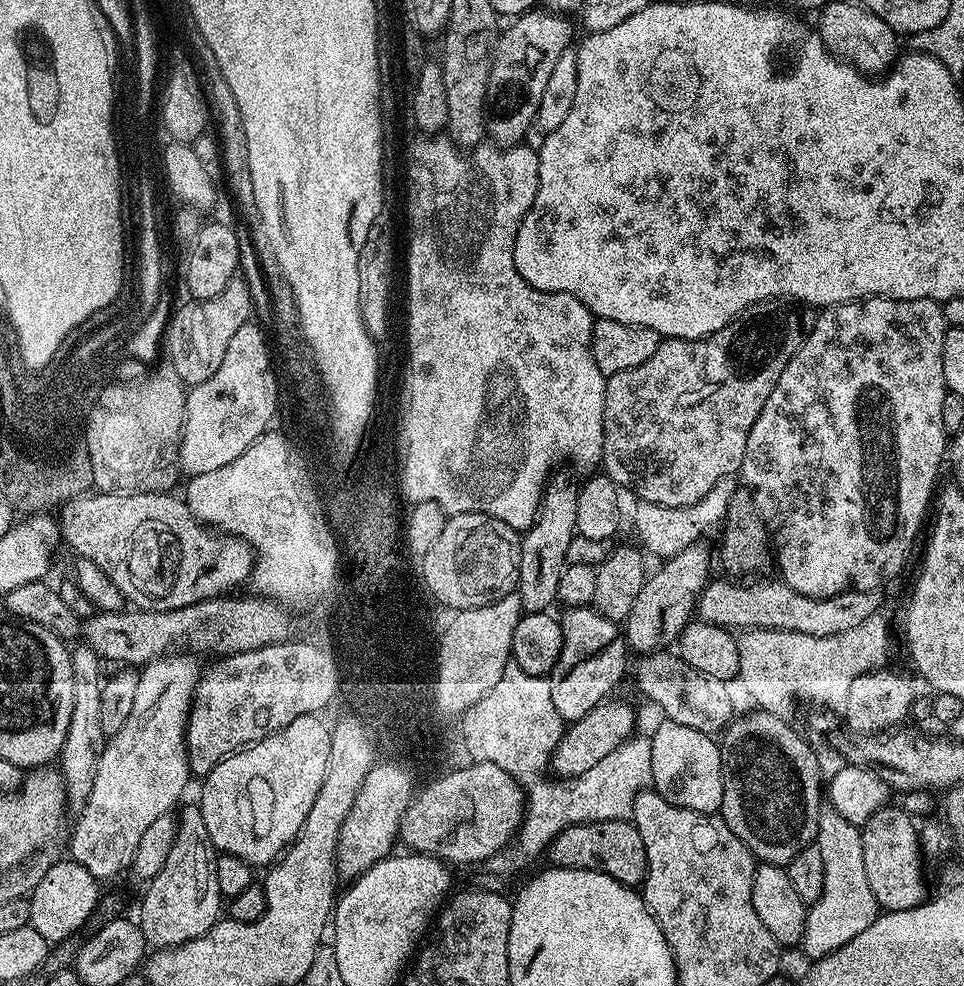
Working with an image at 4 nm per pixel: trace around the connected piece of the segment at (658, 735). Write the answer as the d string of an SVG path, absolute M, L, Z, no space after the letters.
M661 719L656 733L651 733L652 779L651 787L674 806L695 812L719 813L722 806L723 771L720 745L711 735L678 726L678 722Z

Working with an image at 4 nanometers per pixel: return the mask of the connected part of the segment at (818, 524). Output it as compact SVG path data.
M885 296L834 304L819 315L813 324L811 321L800 348L794 358L790 358L786 370L782 370L778 386L770 390L770 398L766 398L762 414L758 414L758 422L754 422L750 430L739 475L744 476L743 487L754 494L754 506L758 506L758 514L762 514L768 528L774 564L780 567L779 579L798 590L798 594L826 598L849 590L876 590L883 580L898 575L916 544L924 515L927 512L929 515L938 488L936 479L940 476L940 463L943 465L946 460L946 433L942 426L942 398L946 391L942 374L942 342L946 321L941 301L887 300Z

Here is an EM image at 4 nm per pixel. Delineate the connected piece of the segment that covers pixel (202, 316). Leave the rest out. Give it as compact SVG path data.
M237 278L230 282L230 286L226 286L226 290L222 290L222 294L214 294L214 298L205 300L189 299L187 303L177 312L175 310L171 313L162 336L162 344L165 349L168 347L168 356L172 359L169 360L170 366L178 370L178 378L182 378L185 385L195 386L206 382L206 378L210 378L218 370L218 366L222 366L222 358L226 358L230 338L234 338L235 332L253 319L252 288L243 278Z

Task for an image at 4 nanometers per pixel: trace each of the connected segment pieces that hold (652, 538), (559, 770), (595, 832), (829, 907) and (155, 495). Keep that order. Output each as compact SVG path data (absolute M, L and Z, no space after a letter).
M732 478L714 482L714 486L710 486L710 494L690 506L658 506L654 502L639 501L635 505L636 513L632 516L636 523L636 532L640 535L639 543L649 553L652 551L654 555L660 556L659 558L676 556L692 544L701 543L705 539L703 536L723 521L726 506L730 506L730 494L734 494L736 487L737 481Z
M609 698L600 704L590 714L571 721L567 725L564 737L558 742L556 751L550 757L550 768L557 777L571 778L586 774L590 766L598 766L606 754L614 751L619 744L624 743L637 731L636 712L624 700Z
M599 820L589 824L569 824L559 832L546 849L548 864L553 868L585 868L604 872L610 878L629 886L643 885L646 866L646 850L642 846L642 834L628 820Z
M831 806L825 807L818 818L814 846L822 854L824 885L816 904L808 908L802 949L809 961L821 960L835 948L846 946L850 938L862 934L866 926L876 921L878 905L870 881L866 878L866 862L862 862L862 834L855 824L846 822Z
M96 492L67 501L59 509L58 523L63 543L69 544L77 557L94 562L118 586L129 605L146 612L178 610L203 600L214 600L231 593L239 584L249 583L256 553L240 536L213 530L200 523L179 495L166 492Z

